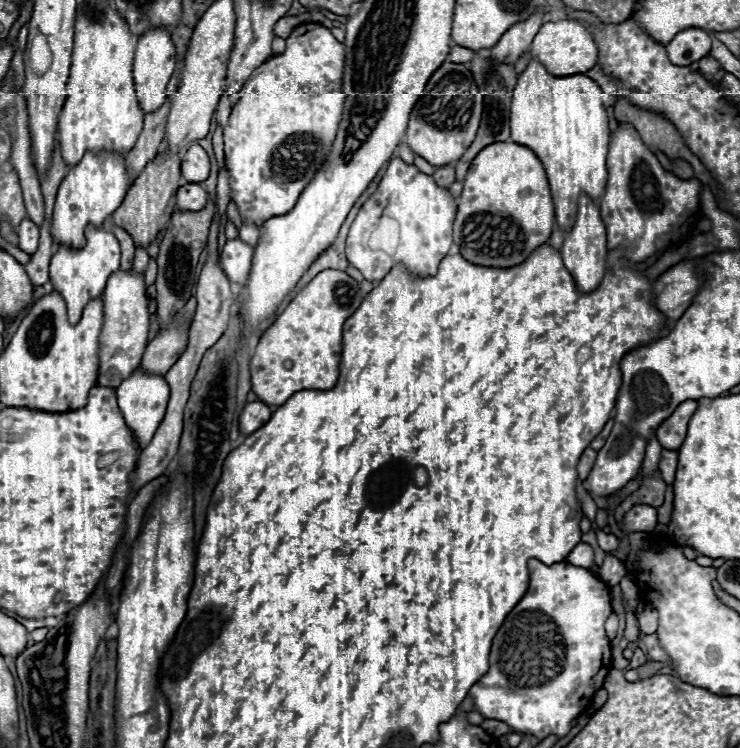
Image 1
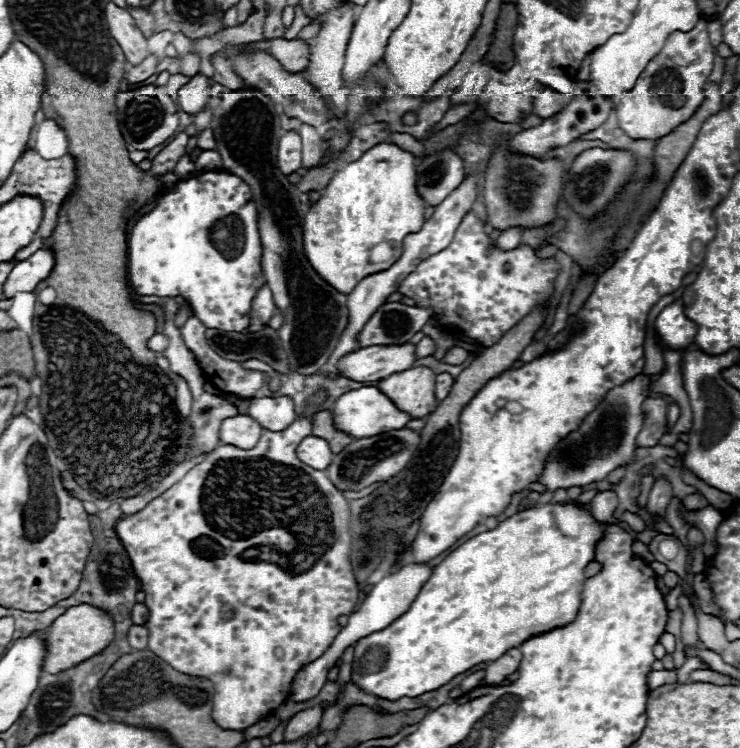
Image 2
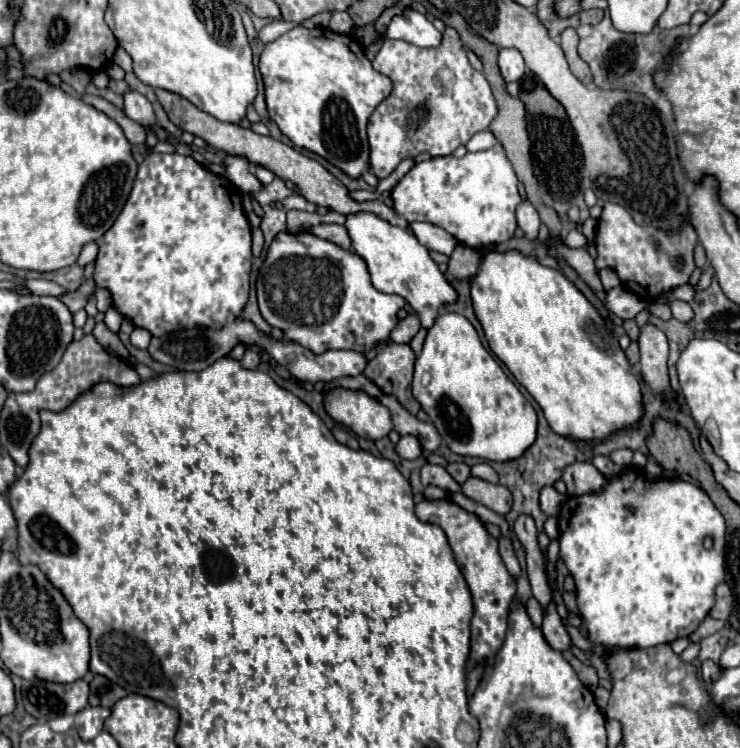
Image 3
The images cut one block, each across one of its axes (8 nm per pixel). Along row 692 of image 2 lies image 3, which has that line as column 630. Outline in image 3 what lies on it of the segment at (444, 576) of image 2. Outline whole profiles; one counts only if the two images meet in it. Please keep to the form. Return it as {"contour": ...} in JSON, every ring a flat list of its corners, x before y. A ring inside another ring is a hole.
{"contour":[[494,246,478,252,482,254,480,266,470,280,474,314,482,324,490,350,540,404,552,430,576,440,604,440,612,432,638,422,644,412,640,384,618,340,586,296,560,270,542,266,536,256,524,256,518,250,496,252]]}

